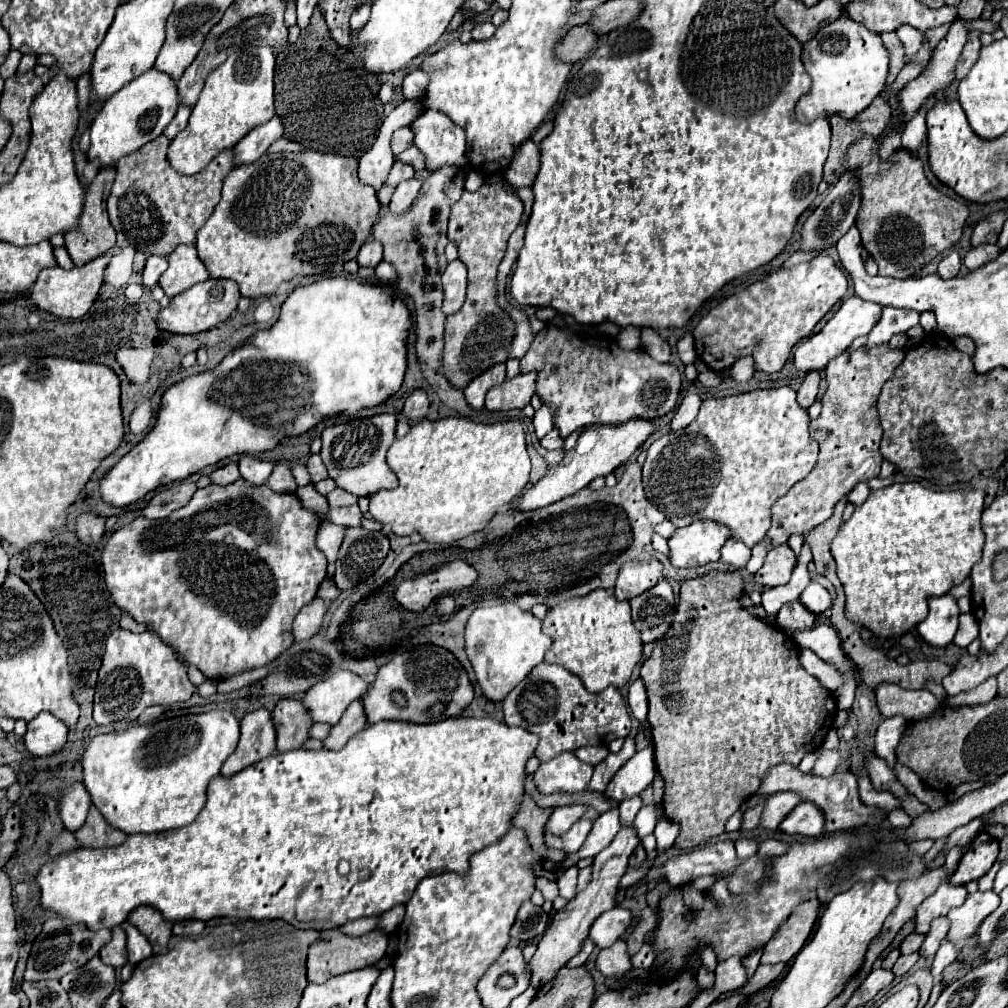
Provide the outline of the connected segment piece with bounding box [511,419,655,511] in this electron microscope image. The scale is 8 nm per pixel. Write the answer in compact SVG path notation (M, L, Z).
M633 419L623 427L591 425L589 429L581 431L577 445L571 451L567 451L559 463L549 465L547 473L525 495L521 495L521 501L511 505L513 511L531 511L531 509L547 507L563 497L577 493L583 487L587 487L595 477L605 477L605 475L613 473L615 467L625 463L635 453L635 449L647 441L647 437L653 433L653 429L655 429L653 423L643 421L643 419Z

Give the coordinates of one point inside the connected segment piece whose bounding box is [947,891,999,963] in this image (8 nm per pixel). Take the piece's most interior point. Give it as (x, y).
(964, 919)

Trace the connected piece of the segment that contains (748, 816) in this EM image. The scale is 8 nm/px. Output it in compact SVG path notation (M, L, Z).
M761 797L759 803L757 803L753 809L745 811L745 815L743 815L745 821L743 821L743 825L741 825L741 831L753 831L753 829L759 825L759 817L761 817L761 811L763 811L767 799L769 799L769 797L765 797L765 799Z

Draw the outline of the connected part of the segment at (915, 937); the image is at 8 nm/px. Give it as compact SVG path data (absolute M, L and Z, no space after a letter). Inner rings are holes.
M911 933L911 935L907 935L905 937L905 941L901 943L901 947L899 947L899 951L901 951L901 955L909 955L909 953L913 953L913 951L919 951L919 947L921 947L921 943L923 943L923 935L919 935L919 933Z

